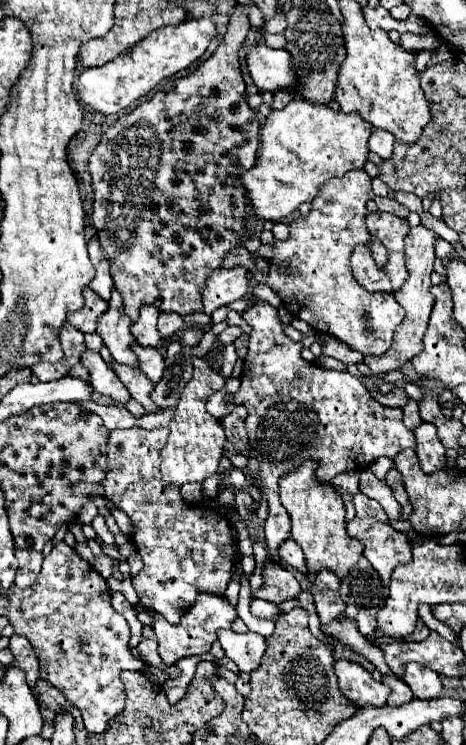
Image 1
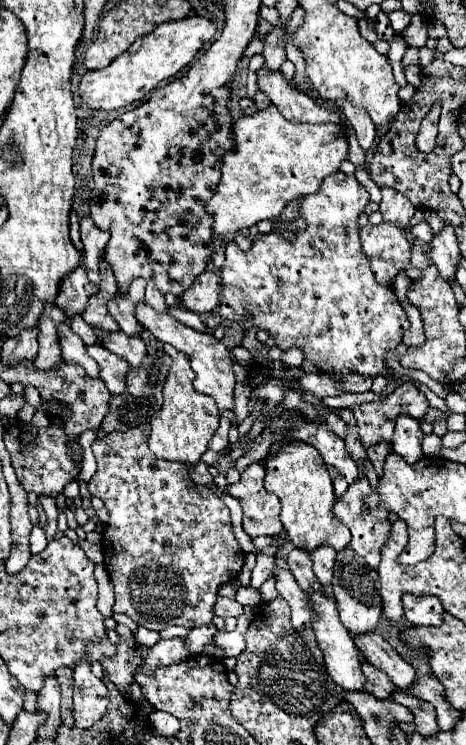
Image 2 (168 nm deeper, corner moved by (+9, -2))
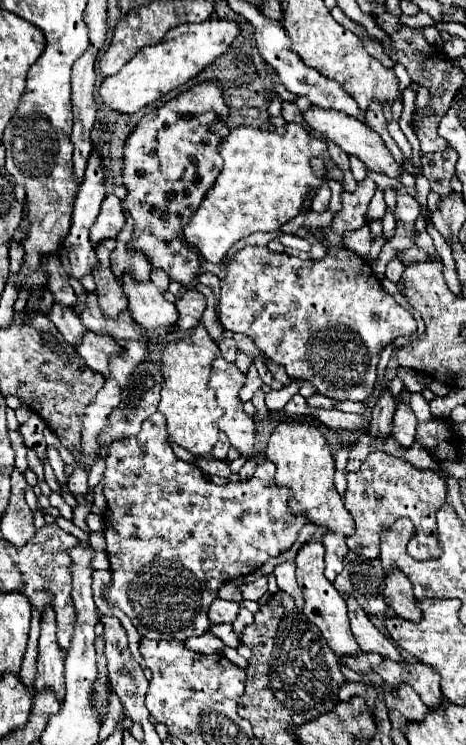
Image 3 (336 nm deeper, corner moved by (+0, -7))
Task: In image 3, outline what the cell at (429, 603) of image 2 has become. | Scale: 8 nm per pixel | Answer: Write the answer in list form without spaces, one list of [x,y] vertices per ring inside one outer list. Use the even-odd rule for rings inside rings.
[[[391,573],[391,577],[387,577],[385,597],[387,597],[387,605],[399,617],[403,617],[407,621],[419,621],[423,617],[423,613],[417,605],[417,599],[413,595],[413,585],[401,573]]]

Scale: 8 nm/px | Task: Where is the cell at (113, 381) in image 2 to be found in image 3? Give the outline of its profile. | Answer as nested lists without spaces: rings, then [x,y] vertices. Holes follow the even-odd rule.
[[[91,331],[85,333],[77,353],[83,357],[83,361],[97,373],[109,377],[109,355],[119,353],[119,345],[111,341],[107,335],[95,335]]]

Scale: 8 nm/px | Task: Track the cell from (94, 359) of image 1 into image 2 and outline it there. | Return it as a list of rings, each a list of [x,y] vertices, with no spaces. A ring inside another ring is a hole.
[[[66,322],[58,324],[58,344],[62,348],[62,358],[66,362],[78,362],[86,370],[86,376],[98,378],[98,364],[96,364],[96,360],[92,360],[88,356],[84,342],[80,340],[80,336],[76,336],[70,330],[70,326]]]

